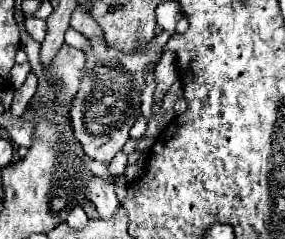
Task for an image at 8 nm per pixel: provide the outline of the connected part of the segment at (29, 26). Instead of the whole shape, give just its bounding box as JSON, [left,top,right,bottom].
[24,17,46,43]

